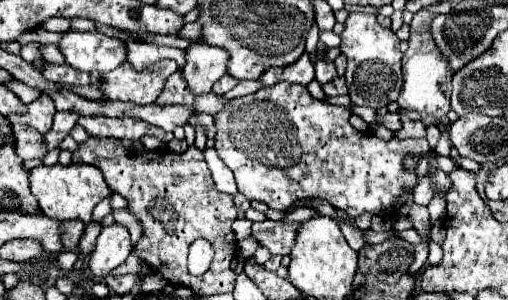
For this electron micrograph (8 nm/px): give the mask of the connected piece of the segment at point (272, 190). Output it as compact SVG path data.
M277 83L273 87L263 87L257 93L233 99L213 115L215 119L215 149L225 165L233 171L239 193L247 199L263 201L271 209L287 209L297 199L321 197L333 207L345 211L349 217L359 217L369 211L373 215L385 215L395 205L397 197L405 189L413 189L417 177L401 167L407 153L425 155L429 151L427 139L391 139L381 141L371 131L355 131L349 125L351 111L347 107L333 105L311 97L311 93L293 83Z

